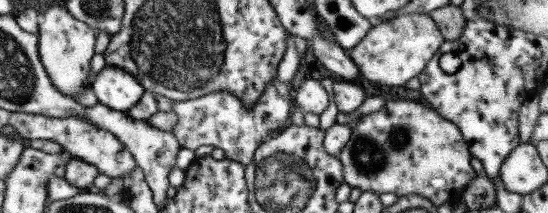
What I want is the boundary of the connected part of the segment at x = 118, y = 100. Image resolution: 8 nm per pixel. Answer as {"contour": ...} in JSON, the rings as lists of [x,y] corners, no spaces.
{"contour":[[[105,66],[90,85],[97,104],[107,109],[127,113],[144,94],[145,90],[127,72]]]}

